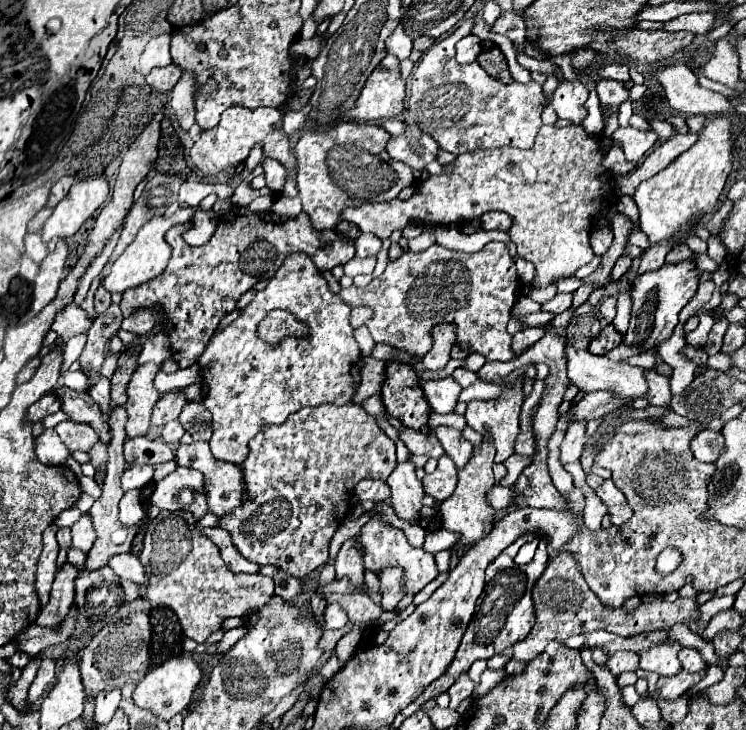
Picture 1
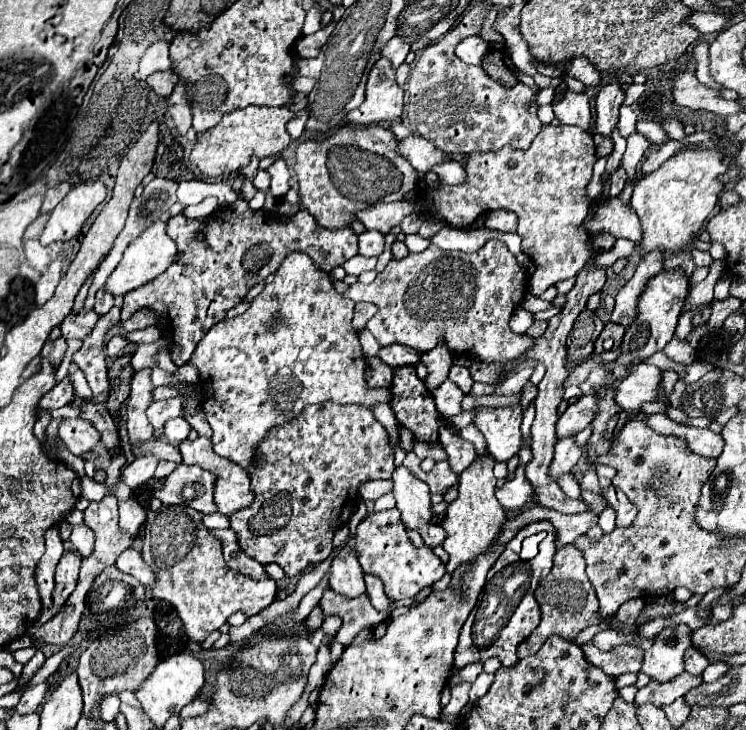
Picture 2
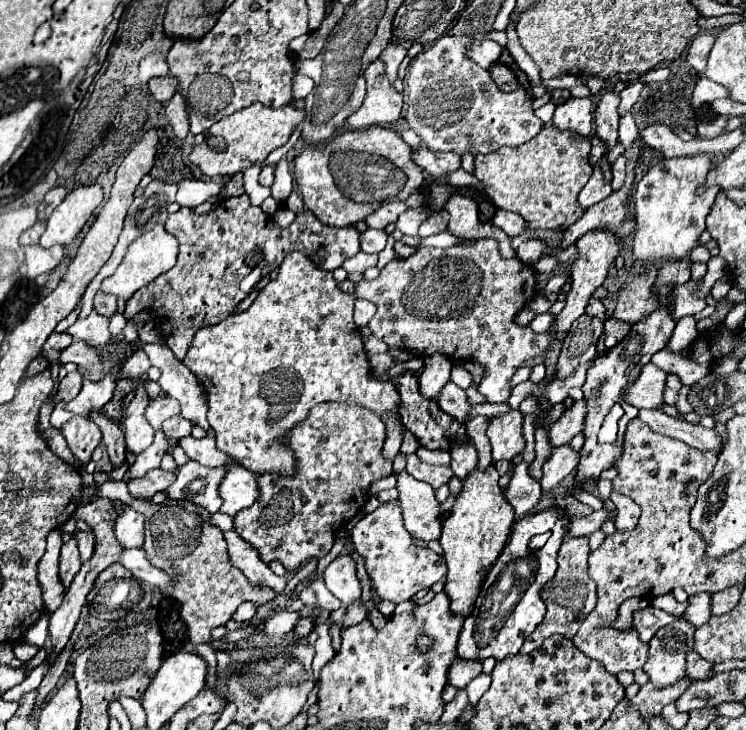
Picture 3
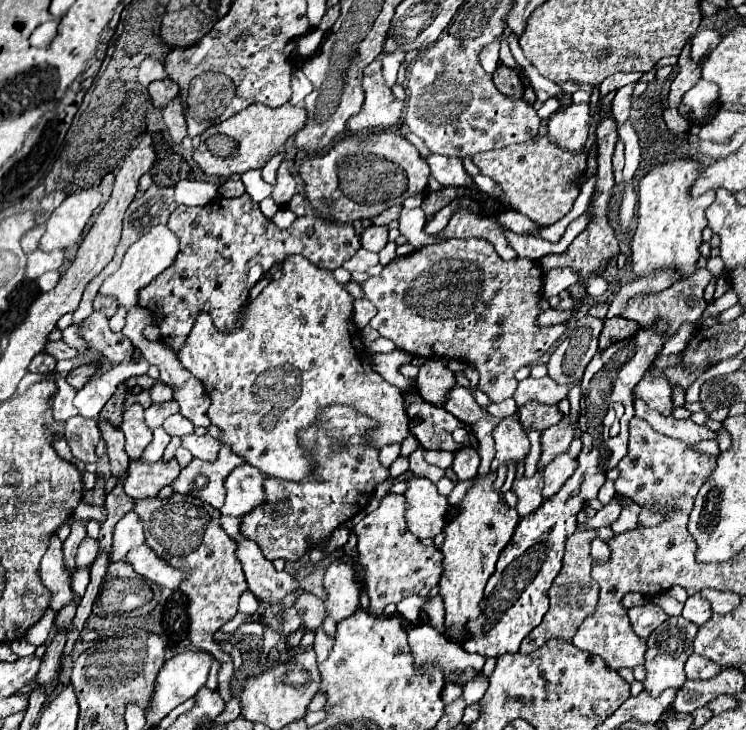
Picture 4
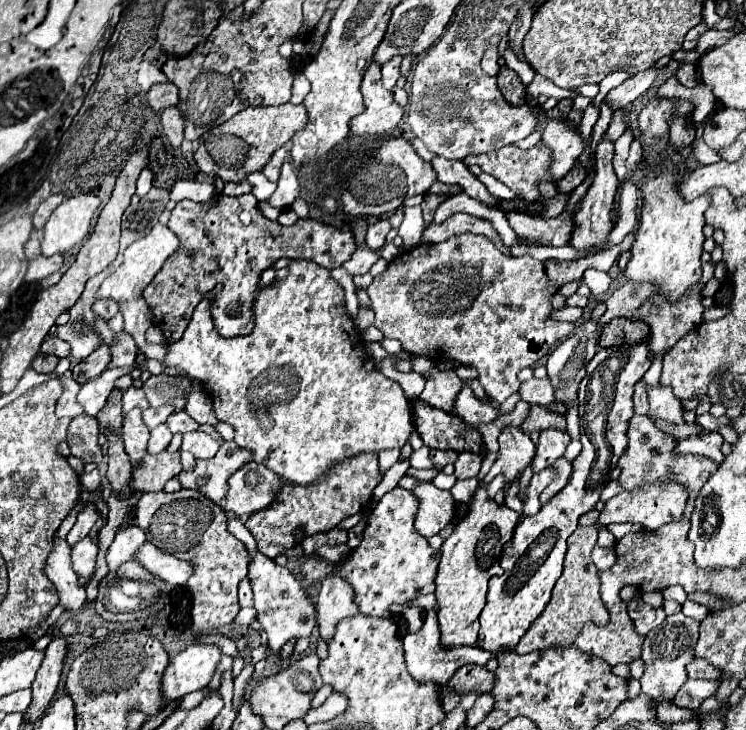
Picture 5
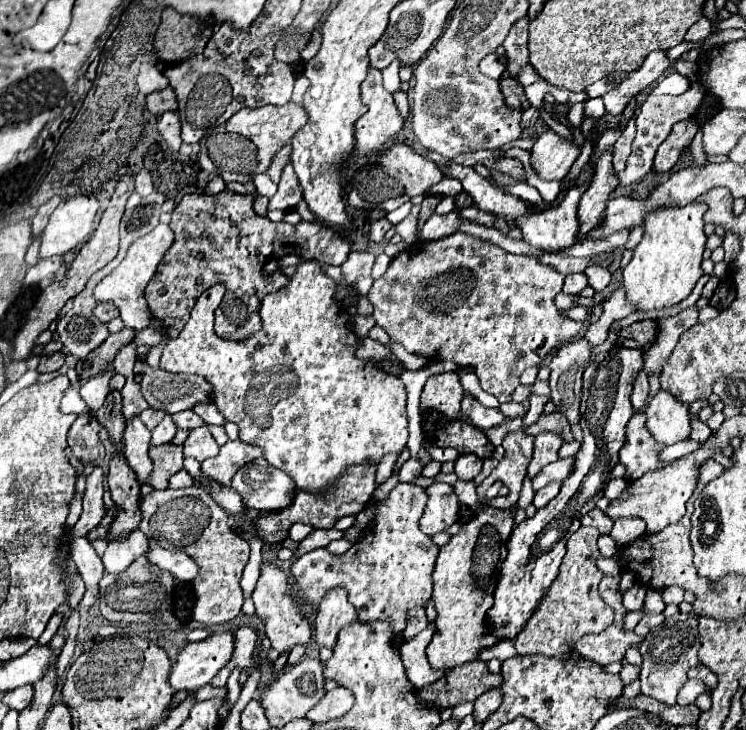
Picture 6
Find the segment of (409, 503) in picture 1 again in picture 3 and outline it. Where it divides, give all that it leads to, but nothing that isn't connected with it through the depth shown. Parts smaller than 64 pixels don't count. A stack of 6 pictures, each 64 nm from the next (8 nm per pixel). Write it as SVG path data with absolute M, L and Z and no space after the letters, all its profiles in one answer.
M408 472L398 474L400 506L404 514L406 530L416 538L430 542L440 538L440 502L436 500L436 490L428 482L420 482Z

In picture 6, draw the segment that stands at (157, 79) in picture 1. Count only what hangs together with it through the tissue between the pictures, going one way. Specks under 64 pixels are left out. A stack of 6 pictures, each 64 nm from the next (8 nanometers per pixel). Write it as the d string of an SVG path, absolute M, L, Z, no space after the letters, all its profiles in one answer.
M170 86L164 88L164 90L160 90L160 92L152 92L150 96L146 96L146 106L148 106L148 110L150 110L152 116L160 118L164 112L176 110L176 106L178 106L176 94L174 94L174 90Z

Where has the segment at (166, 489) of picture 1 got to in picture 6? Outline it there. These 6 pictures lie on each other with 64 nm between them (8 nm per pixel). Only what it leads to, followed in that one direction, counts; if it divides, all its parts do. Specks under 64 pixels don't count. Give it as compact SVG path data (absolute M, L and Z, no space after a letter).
M240 438L228 440L220 448L218 456L202 462L202 470L212 480L228 486L238 468L242 468L244 464L248 464L248 462L260 458L260 456L262 456L262 450L258 450L258 446L250 446L248 442L242 442Z

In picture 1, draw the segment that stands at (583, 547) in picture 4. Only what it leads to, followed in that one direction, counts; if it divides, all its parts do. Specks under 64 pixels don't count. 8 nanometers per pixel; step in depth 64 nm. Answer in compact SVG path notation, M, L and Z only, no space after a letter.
M560 552L548 562L548 568L544 570L542 578L538 578L538 584L534 586L532 600L536 608L536 624L526 636L526 644L520 642L513 647L513 657L522 662L529 662L532 658L536 658L552 638L564 642L570 636L576 636L582 632L594 632L594 630L608 630L618 636L634 636L640 632L670 628L676 622L686 622L698 616L698 604L694 598L678 598L674 602L656 600L650 604L642 604L634 612L626 612L622 608L606 610L598 600L598 596L586 586L586 580L578 570L578 562L574 562L574 554L564 554L564 552Z

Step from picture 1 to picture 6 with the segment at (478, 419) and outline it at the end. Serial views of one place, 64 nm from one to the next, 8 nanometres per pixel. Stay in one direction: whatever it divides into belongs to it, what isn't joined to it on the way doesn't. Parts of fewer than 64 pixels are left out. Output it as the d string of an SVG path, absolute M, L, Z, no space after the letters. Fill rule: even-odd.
M522 430L512 432L504 438L502 446L506 450L506 456L490 472L490 476L478 486L478 498L480 500L484 500L486 504L490 504L492 508L498 508L498 510L508 510L508 508L516 506L520 490L522 490L522 482L526 478L526 466L532 458L532 444L534 444L534 438L530 438ZM496 480L500 480L508 488L508 494L504 494L504 496L498 494L496 498L488 498L486 490Z

